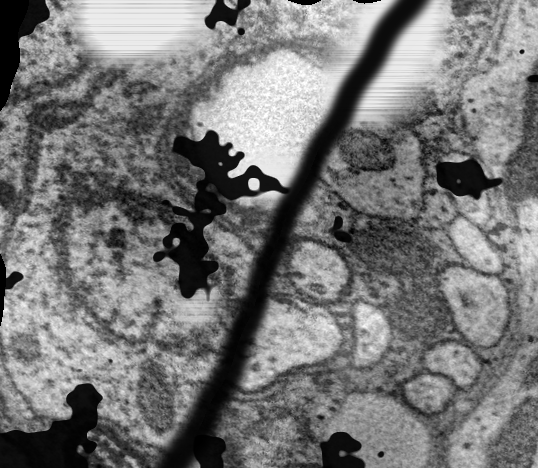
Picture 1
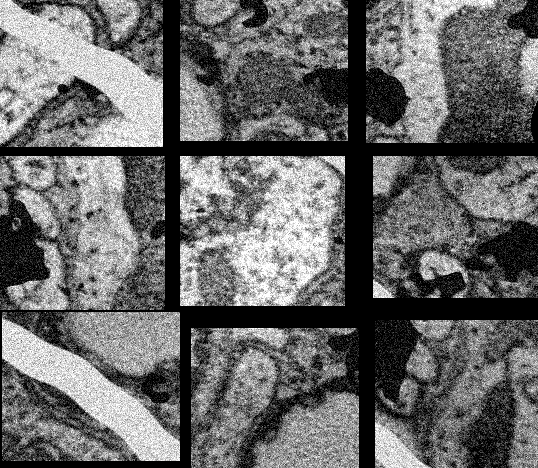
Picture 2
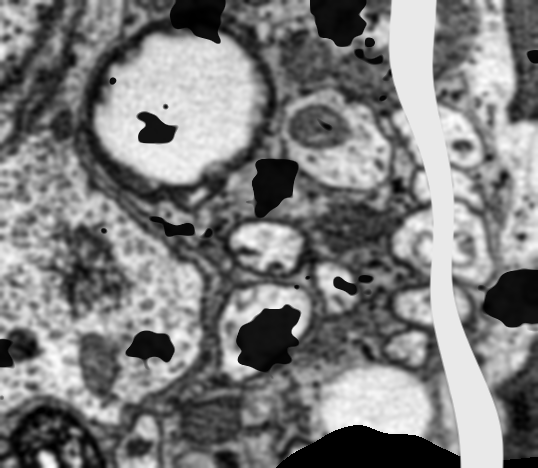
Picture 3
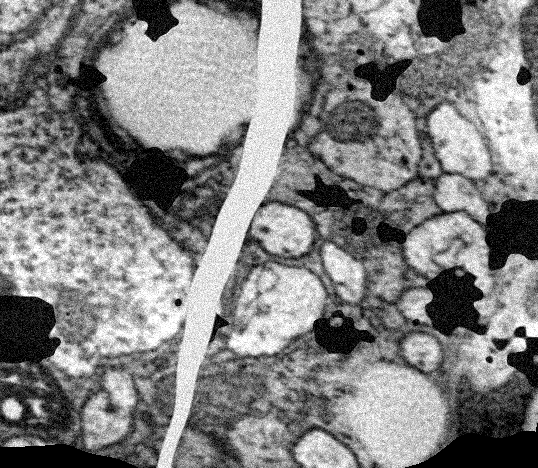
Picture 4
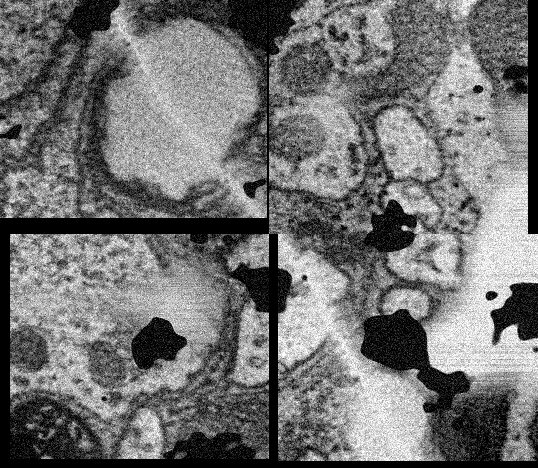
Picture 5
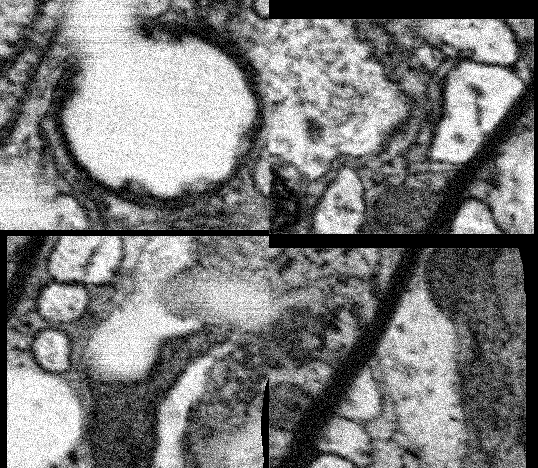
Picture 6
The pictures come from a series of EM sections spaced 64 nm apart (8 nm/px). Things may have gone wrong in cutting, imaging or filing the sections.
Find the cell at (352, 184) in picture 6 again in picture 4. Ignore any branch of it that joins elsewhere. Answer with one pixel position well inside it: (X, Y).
(107, 417)

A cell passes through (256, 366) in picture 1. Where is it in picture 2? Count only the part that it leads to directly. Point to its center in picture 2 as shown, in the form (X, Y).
(40, 64)

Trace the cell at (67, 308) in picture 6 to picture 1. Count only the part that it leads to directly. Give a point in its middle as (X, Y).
(457, 361)

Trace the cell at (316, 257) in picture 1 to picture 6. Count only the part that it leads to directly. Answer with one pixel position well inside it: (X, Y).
(468, 35)

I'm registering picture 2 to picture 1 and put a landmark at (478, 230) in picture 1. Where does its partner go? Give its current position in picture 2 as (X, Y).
(41, 198)

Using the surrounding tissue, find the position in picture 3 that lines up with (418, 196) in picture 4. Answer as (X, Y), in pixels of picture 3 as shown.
(393, 192)

